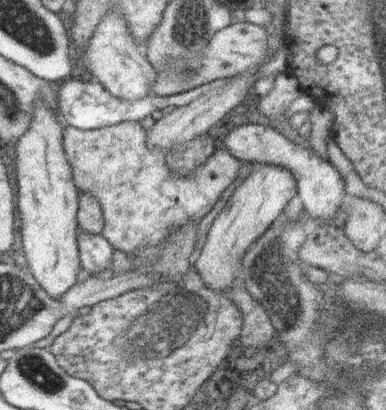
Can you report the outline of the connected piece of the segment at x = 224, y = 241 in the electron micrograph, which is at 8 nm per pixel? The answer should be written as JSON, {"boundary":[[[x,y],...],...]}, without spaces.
{"boundary":[[[260,164],[254,172],[234,191],[226,206],[211,224],[204,246],[198,251],[195,262],[196,272],[206,284],[205,288],[216,290],[222,294],[235,284],[238,270],[237,264],[242,262],[246,248],[277,220],[291,206],[297,195],[297,182],[293,172],[276,164]]]}

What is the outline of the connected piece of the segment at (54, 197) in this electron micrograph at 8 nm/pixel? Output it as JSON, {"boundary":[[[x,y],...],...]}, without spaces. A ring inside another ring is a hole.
{"boundary":[[[38,99],[34,106],[34,114],[23,134],[16,136],[16,160],[13,161],[16,170],[16,186],[18,186],[18,212],[20,212],[20,230],[22,234],[22,248],[26,254],[26,266],[36,282],[45,293],[58,300],[62,294],[70,290],[77,283],[77,276],[81,269],[79,248],[77,247],[77,212],[79,209],[79,192],[72,174],[72,167],[66,158],[63,145],[63,132],[66,127],[60,113],[54,112],[46,101]]]}

